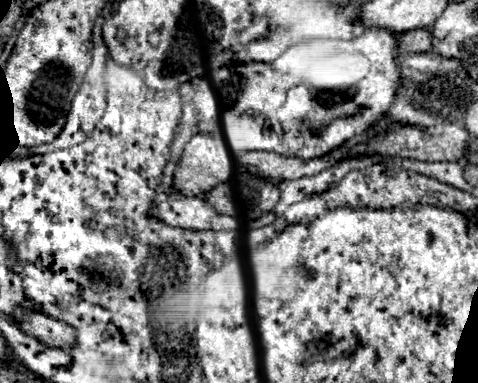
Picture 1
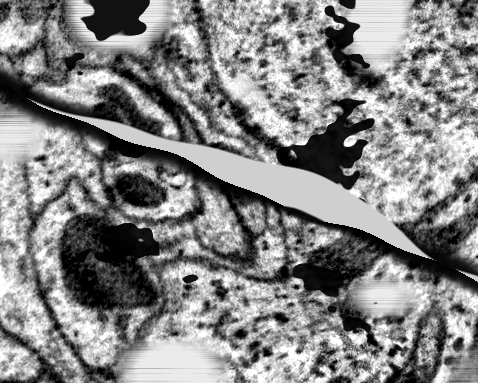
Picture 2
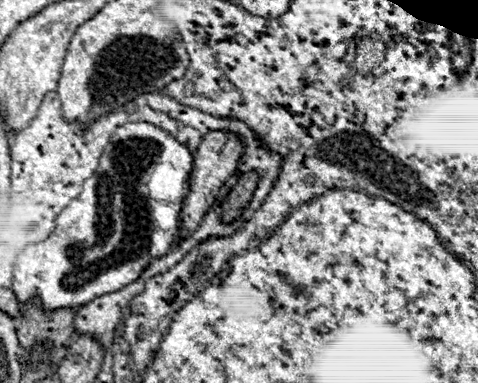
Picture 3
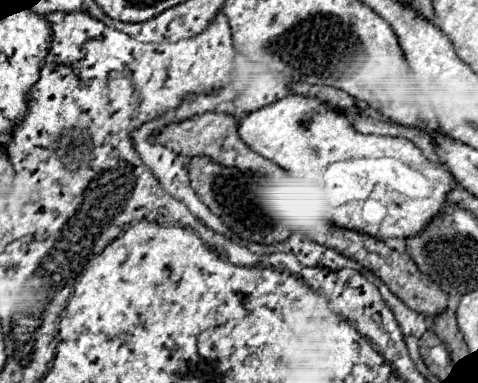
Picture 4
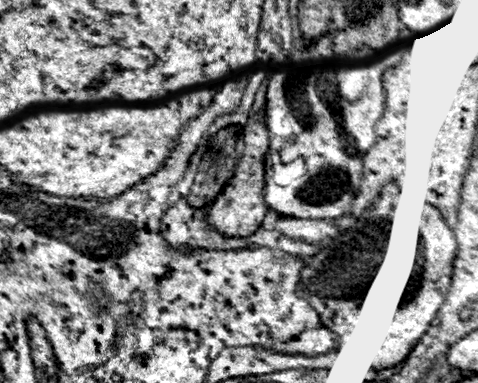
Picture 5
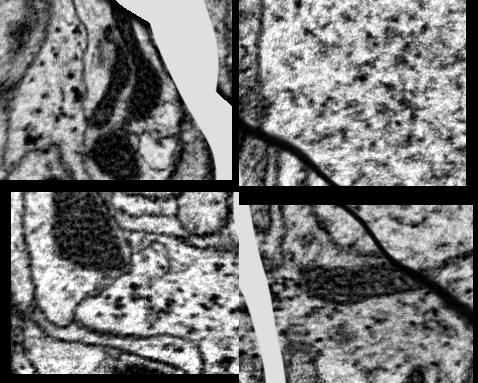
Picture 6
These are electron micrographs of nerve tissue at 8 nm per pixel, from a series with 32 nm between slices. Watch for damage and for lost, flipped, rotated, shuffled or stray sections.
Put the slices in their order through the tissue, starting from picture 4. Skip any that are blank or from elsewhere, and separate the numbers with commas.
4, 1, 2, 5, 6, 3

